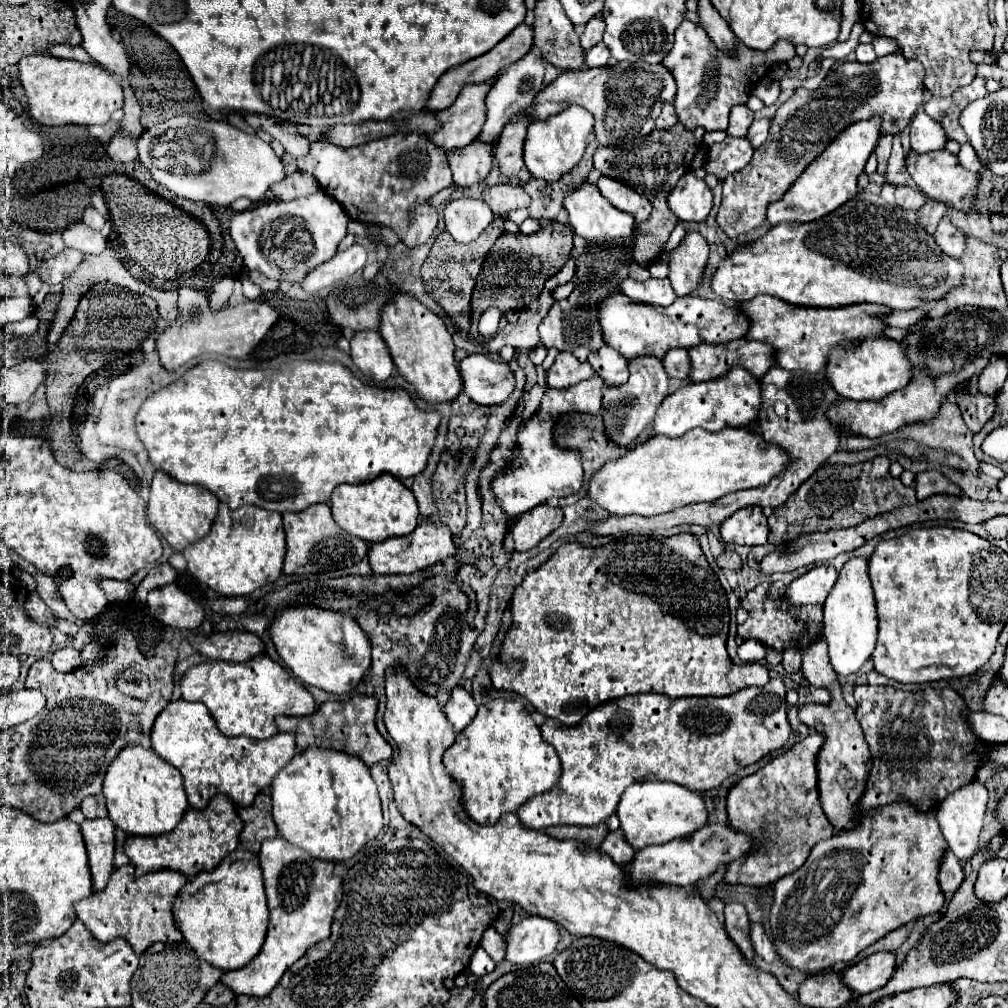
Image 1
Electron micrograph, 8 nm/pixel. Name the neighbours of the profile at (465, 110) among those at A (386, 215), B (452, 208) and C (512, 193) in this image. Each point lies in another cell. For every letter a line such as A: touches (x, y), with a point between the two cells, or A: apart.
A: touches (436, 143)
B: apart
C: apart

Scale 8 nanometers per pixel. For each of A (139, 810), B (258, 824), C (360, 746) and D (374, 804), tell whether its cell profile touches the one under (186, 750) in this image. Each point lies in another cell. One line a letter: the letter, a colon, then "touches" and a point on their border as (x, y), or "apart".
A: touches (178, 771)
B: touches (253, 799)
C: touches (292, 733)
D: touches (282, 767)

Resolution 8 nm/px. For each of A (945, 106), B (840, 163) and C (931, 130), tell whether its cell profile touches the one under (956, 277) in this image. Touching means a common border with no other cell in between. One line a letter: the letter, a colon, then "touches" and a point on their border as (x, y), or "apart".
A: apart
B: touches (821, 217)
C: apart

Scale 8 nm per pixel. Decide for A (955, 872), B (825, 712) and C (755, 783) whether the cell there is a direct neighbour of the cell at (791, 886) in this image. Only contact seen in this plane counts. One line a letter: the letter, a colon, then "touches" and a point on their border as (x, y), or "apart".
A: touches (938, 873)
B: touches (851, 827)
C: touches (806, 858)

